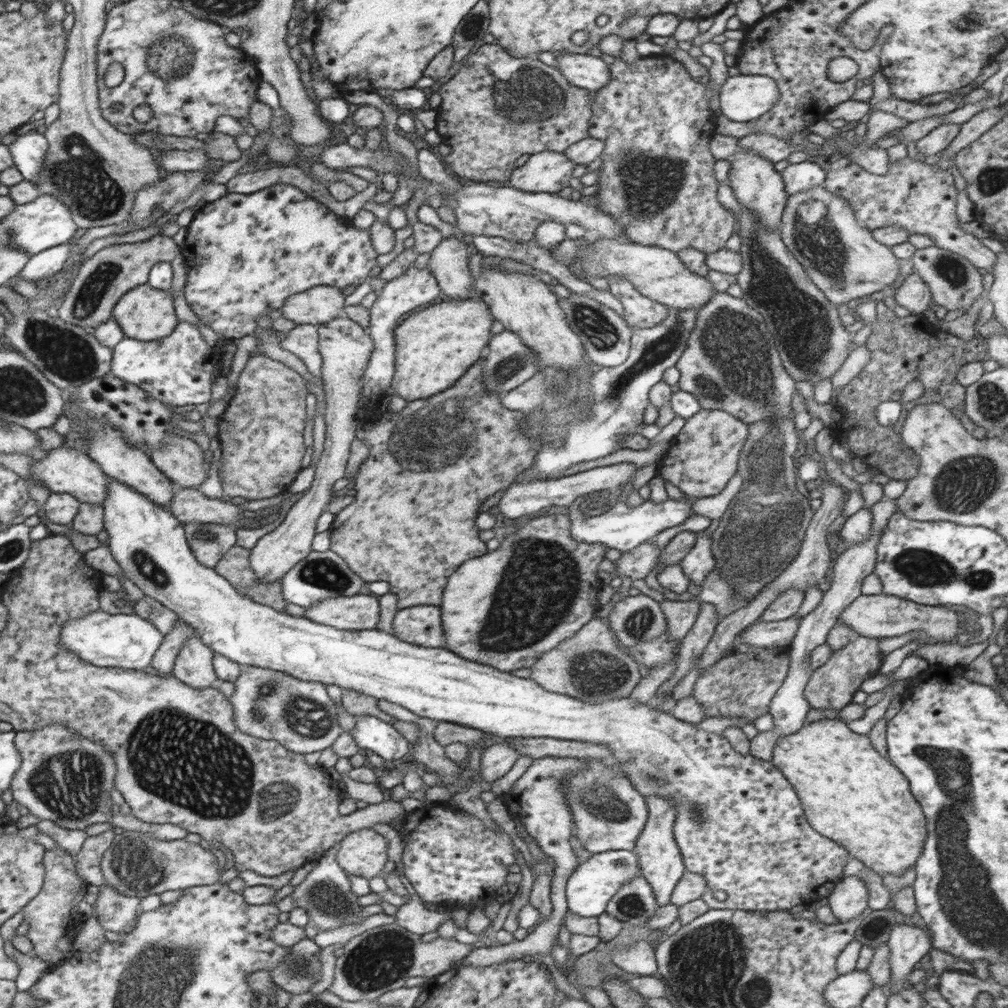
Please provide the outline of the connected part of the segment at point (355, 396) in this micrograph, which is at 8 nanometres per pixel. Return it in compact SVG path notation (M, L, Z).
M336 317L332 321L318 325L318 334L326 400L324 450L308 491L290 507L282 523L262 536L251 549L251 564L262 583L282 579L294 565L310 554L316 534L316 522L332 498L334 482L345 476L352 443L356 437L360 419L356 404L362 391L361 376L366 371L368 359L374 350L374 342L366 328L349 318Z

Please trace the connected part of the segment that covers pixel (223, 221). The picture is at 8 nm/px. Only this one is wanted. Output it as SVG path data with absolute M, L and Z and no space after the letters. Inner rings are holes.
M282 184L267 186L262 190L252 194L238 194L227 192L219 200L207 203L203 208L195 212L192 221L187 226L188 233L186 242L180 250L186 262L187 280L185 283L184 295L192 312L202 320L202 322L220 336L222 341L231 341L252 334L257 328L257 319L259 316L266 315L274 309L282 308L284 300L290 295L304 292L314 286L335 286L342 289L352 284L362 284L368 280L370 270L378 265L376 258L378 252L372 246L372 236L369 228L358 230L351 220L340 218L334 211L331 211L325 204L322 204L317 198L310 194L302 192L297 186Z

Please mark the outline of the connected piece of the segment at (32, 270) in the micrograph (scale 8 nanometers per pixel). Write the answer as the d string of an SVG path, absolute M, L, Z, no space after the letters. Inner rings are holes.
M75 239L74 243L67 243L66 245L54 246L53 249L44 250L42 253L34 254L28 259L26 266L19 272L20 278L26 280L26 282L37 282L38 280L46 279L56 272L59 272L64 266L65 262L70 262L70 250L71 246L74 246L78 239Z

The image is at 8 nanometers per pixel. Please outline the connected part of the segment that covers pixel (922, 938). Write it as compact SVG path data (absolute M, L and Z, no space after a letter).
M898 924L890 932L888 945L892 970L889 982L894 986L892 994L896 994L911 984L906 976L933 948L932 937L920 927Z

